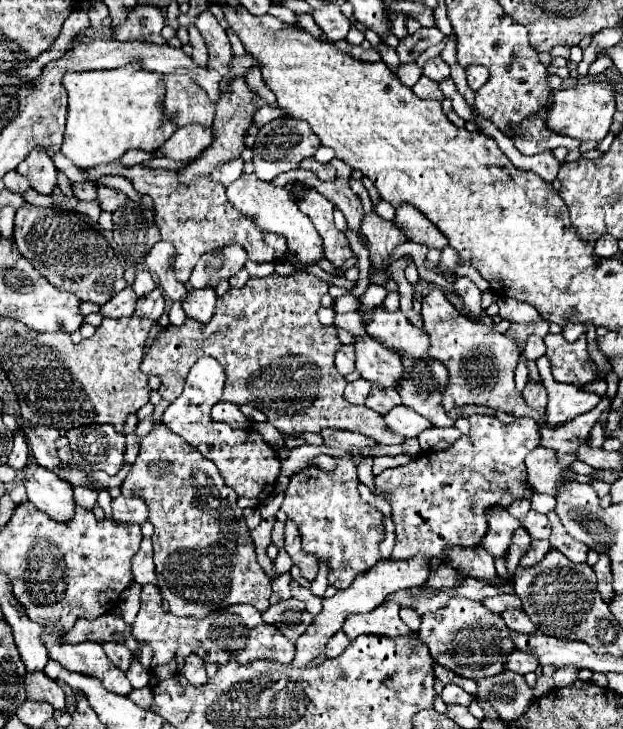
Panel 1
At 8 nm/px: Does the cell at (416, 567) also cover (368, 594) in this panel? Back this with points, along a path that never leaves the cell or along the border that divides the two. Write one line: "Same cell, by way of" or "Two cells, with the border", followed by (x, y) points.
Same cell, by way of (376, 587)

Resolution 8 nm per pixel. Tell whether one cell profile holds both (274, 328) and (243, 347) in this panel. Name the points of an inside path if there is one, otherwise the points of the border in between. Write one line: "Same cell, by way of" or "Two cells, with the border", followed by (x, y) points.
Same cell, by way of (261, 337)

